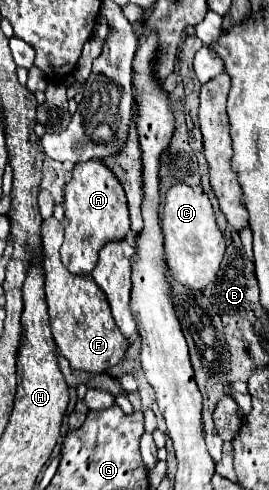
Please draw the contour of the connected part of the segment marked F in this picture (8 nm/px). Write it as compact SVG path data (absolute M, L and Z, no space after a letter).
M54 217L42 221L42 251L44 251L44 291L50 315L50 329L56 347L68 359L74 369L88 373L104 373L108 367L118 365L124 359L128 341L120 335L112 313L108 311L108 301L104 299L100 287L90 277L72 275L60 258L64 227Z

